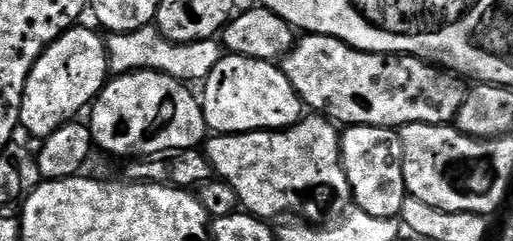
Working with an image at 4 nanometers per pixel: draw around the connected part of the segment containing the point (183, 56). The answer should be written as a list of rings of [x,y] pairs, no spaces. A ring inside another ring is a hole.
[[[155,24],[128,34],[112,33],[106,39],[106,53],[113,74],[126,74],[132,71],[158,71],[185,83],[203,82],[222,59],[224,51],[215,39],[200,42],[174,43],[168,41]]]

